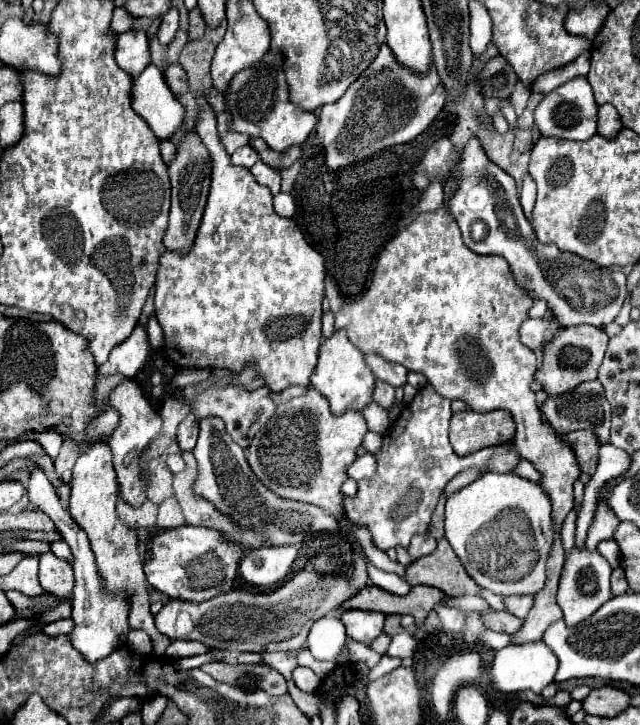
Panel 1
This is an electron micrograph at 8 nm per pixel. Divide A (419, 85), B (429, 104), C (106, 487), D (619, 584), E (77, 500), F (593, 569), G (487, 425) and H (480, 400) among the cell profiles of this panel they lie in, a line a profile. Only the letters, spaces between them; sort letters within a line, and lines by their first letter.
A B
C E
D
F
G
H

